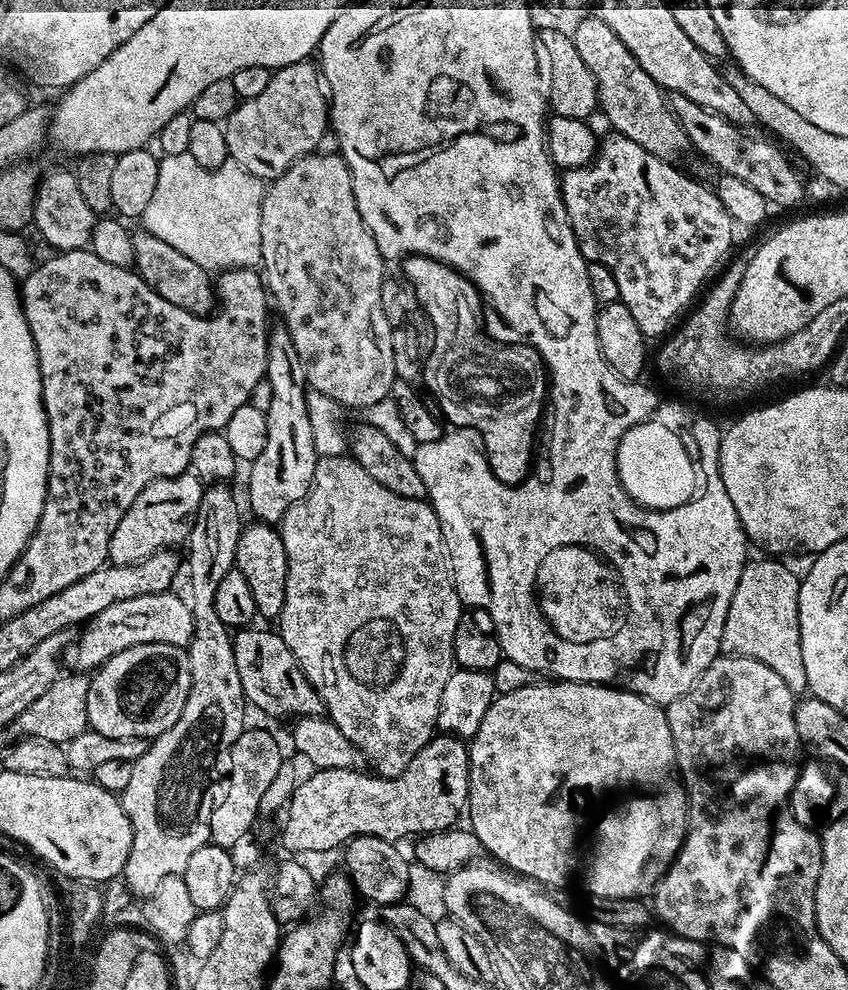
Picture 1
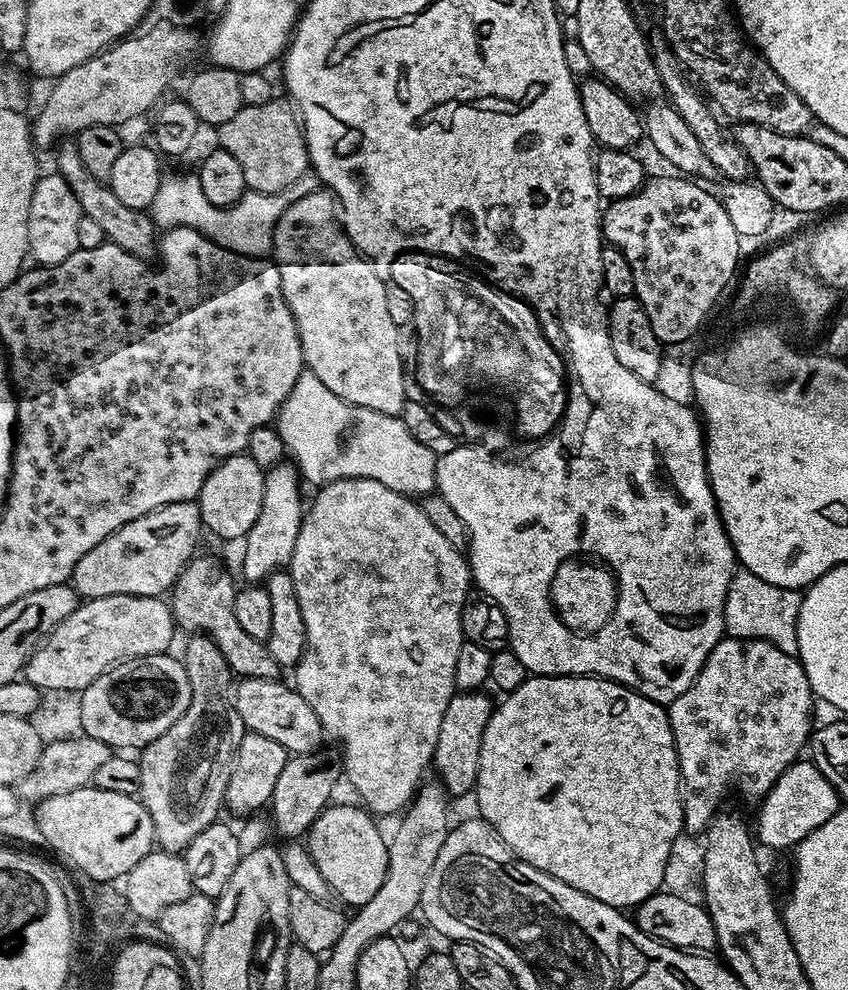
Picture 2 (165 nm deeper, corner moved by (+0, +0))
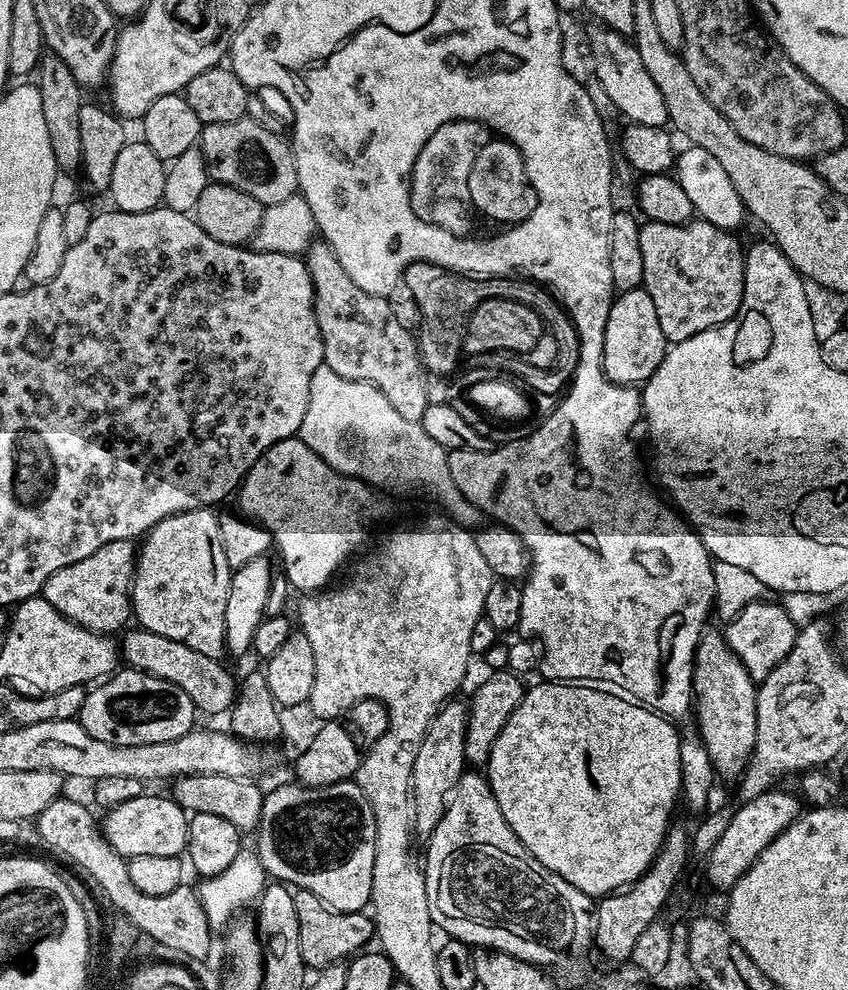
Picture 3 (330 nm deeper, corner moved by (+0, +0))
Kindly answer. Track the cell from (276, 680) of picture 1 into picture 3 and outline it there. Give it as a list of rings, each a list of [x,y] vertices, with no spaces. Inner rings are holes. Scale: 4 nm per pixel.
[[[211,507],[195,508],[162,518],[143,537],[136,553],[136,573],[132,576],[132,615],[135,623],[147,632],[162,634],[162,638],[174,638],[206,658],[220,660],[225,655],[226,598],[230,594],[230,582],[234,569],[226,562],[226,550],[222,550],[220,516]]]

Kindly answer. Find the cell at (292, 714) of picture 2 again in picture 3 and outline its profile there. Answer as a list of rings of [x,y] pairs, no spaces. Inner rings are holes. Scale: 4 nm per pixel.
[[[139,626],[133,629],[133,632],[125,631],[124,641],[121,639],[118,644],[123,663],[127,667],[162,678],[166,682],[174,682],[178,690],[186,690],[186,694],[190,694],[190,702],[194,702],[197,713],[227,713],[235,704],[238,691],[237,677],[232,677],[223,668],[220,660],[206,658],[206,654],[198,654],[198,650],[190,650],[190,646],[182,646],[182,642],[174,642],[174,638],[162,638],[162,634],[147,632],[145,628]]]

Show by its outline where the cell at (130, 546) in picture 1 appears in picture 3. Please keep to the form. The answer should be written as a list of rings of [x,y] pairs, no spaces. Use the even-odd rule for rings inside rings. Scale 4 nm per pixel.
[[[131,540],[106,542],[102,550],[94,550],[94,554],[82,558],[82,562],[54,570],[44,583],[44,600],[50,602],[58,614],[86,630],[101,634],[119,633],[125,627],[123,624],[133,619],[132,576],[136,573],[137,551],[137,545]]]

